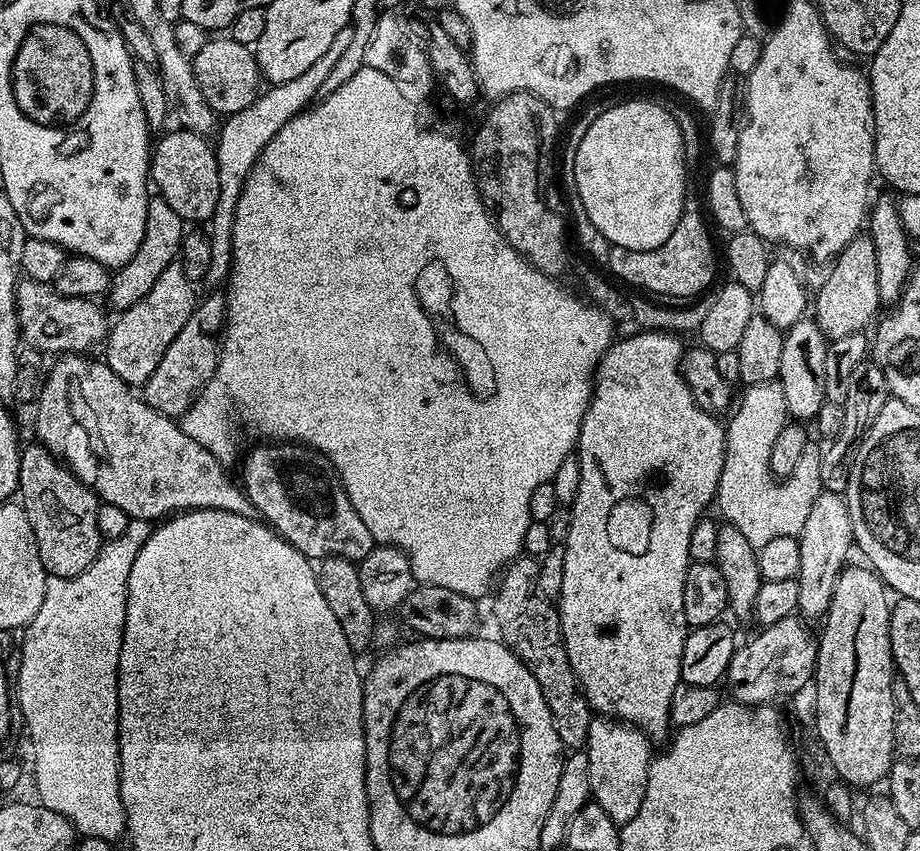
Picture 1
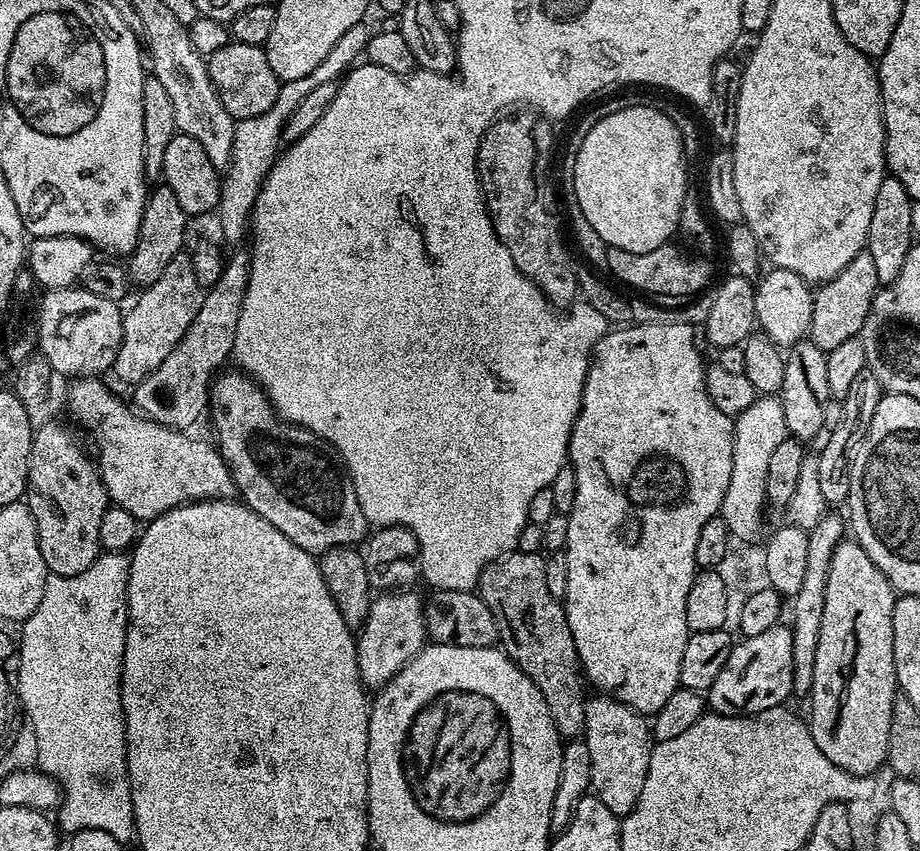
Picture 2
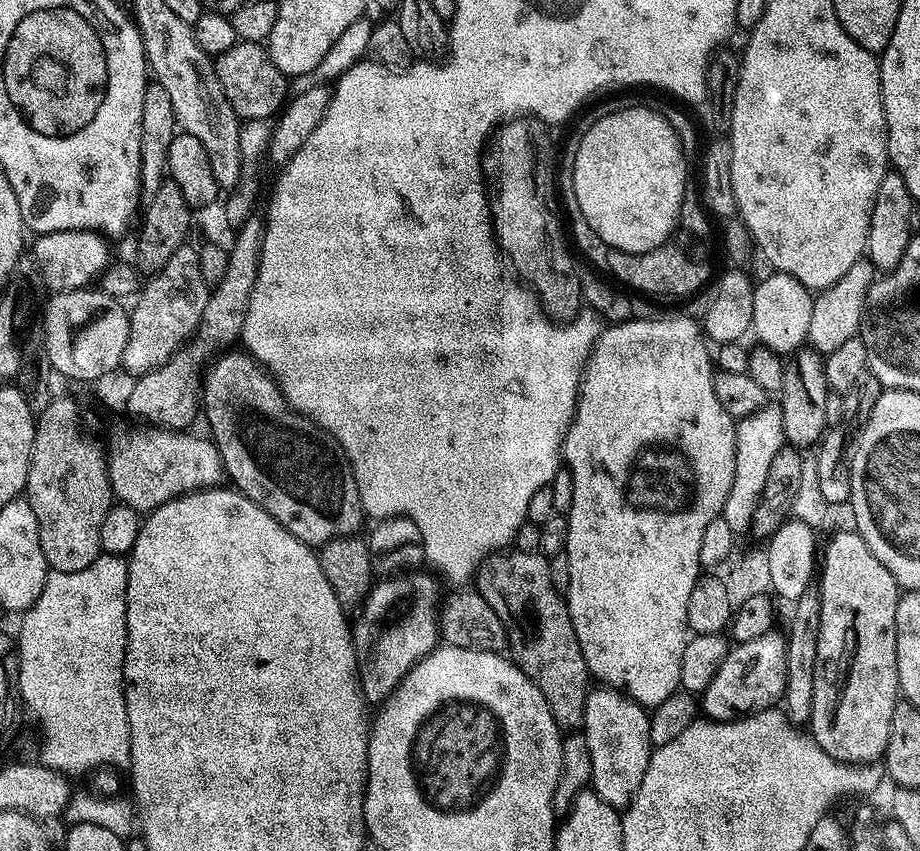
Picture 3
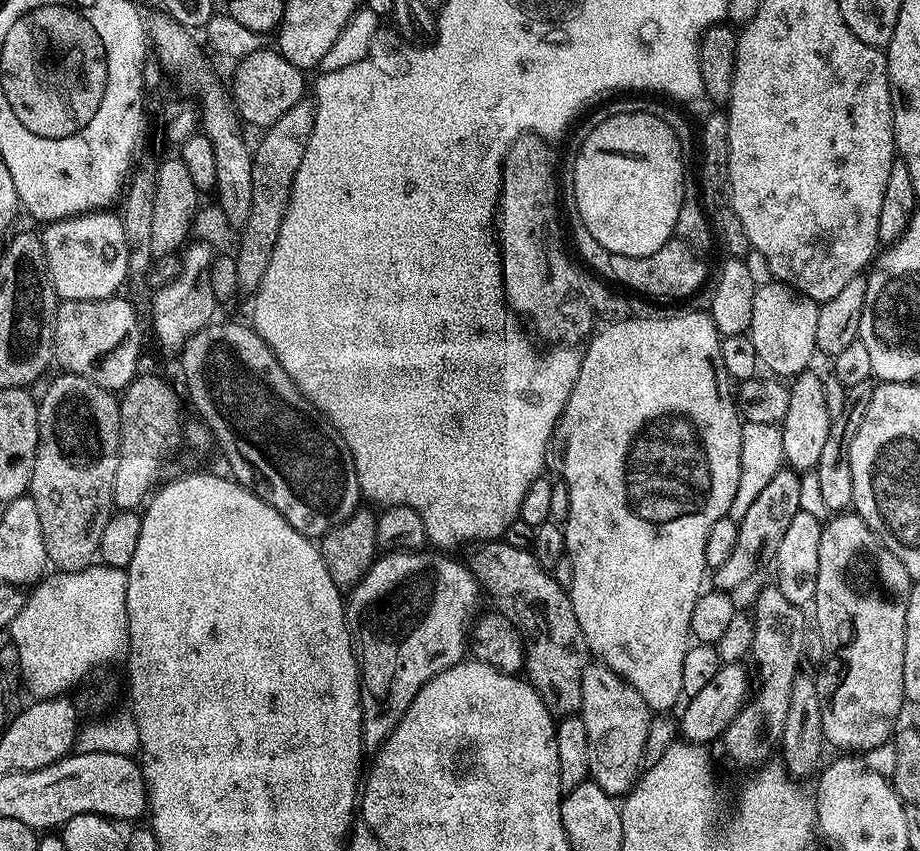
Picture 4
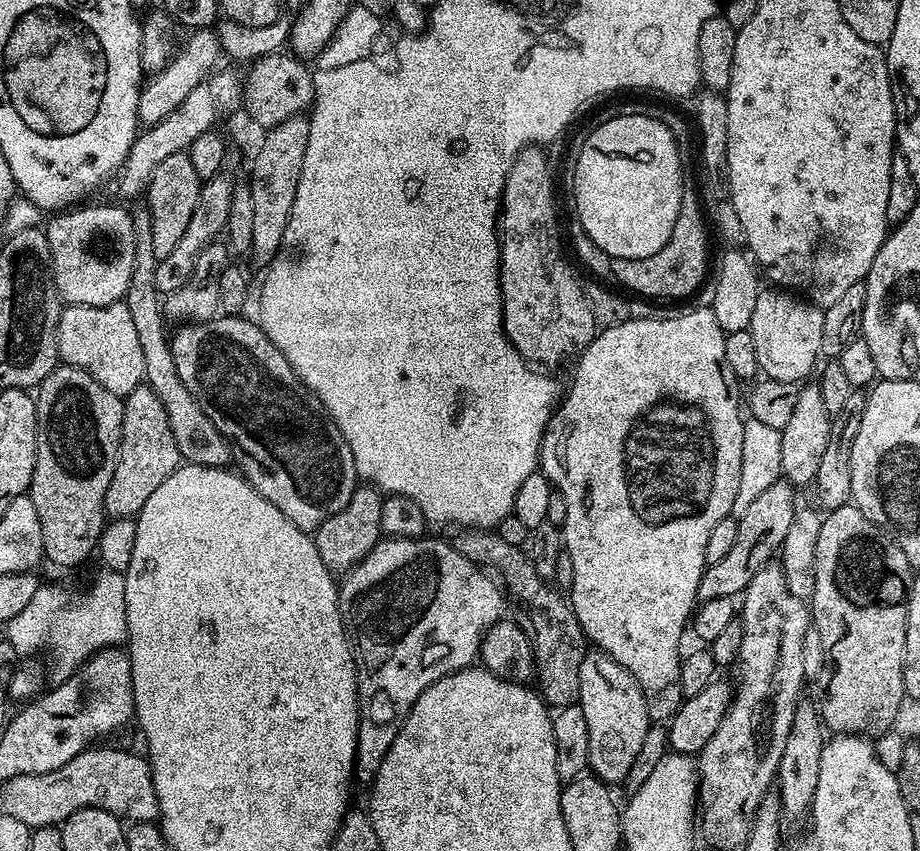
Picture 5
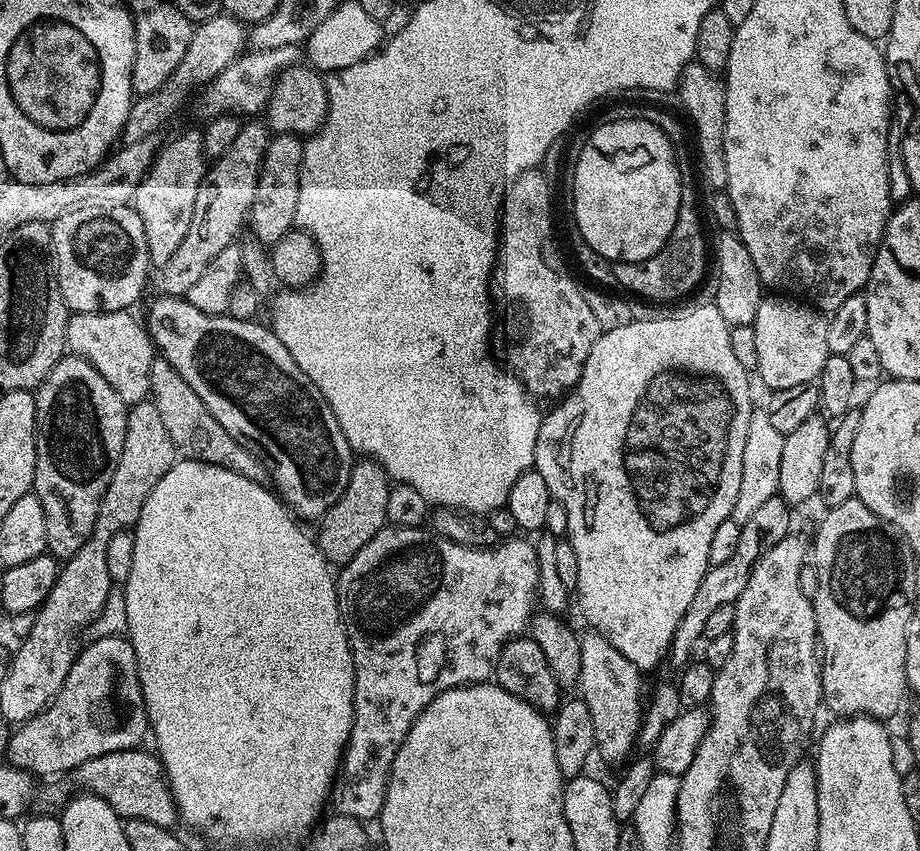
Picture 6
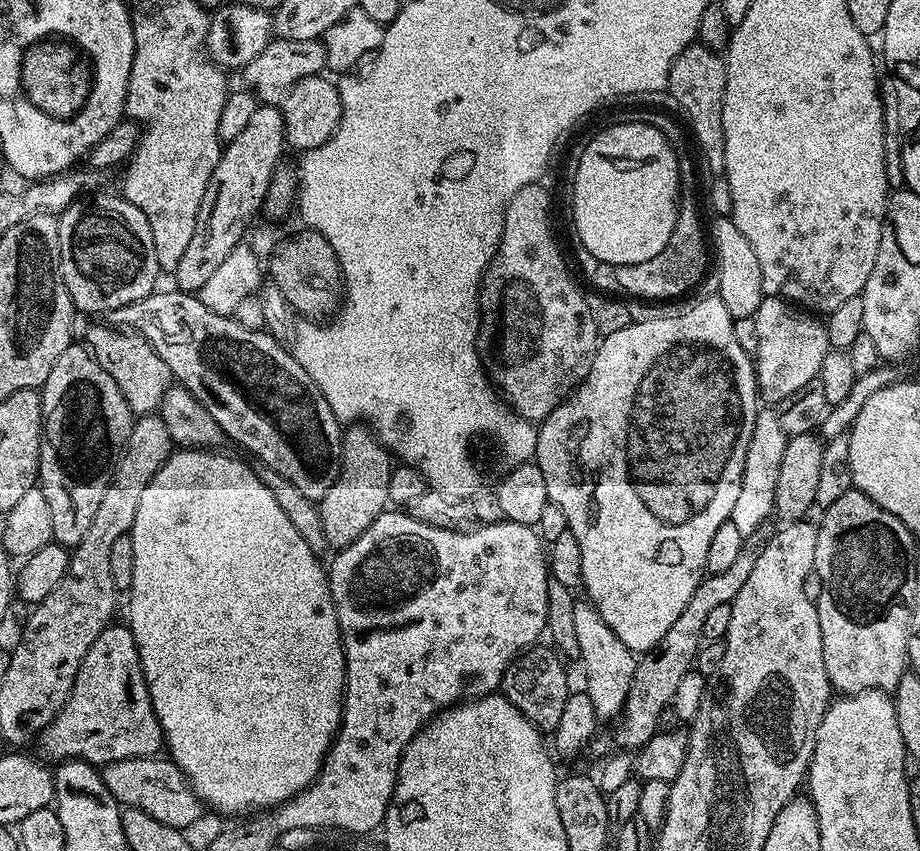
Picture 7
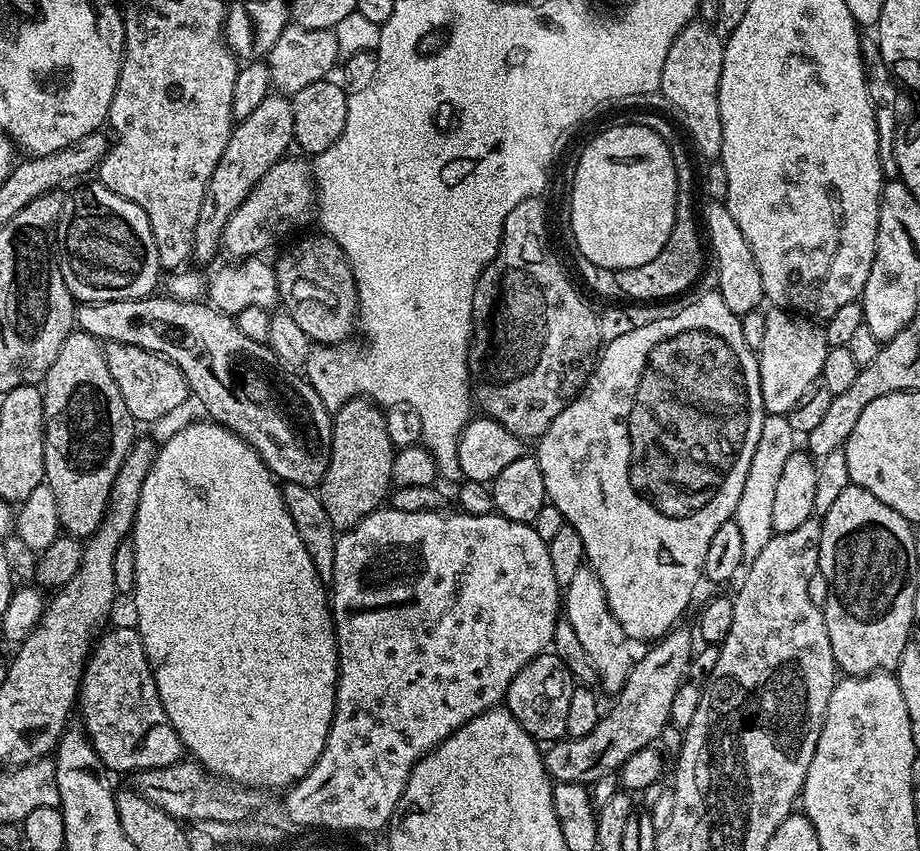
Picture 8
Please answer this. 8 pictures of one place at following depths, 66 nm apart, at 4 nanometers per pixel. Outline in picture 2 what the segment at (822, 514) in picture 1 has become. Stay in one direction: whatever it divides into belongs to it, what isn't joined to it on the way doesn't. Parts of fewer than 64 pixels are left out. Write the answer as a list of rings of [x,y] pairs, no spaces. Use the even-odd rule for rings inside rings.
[[[825,514],[808,532],[808,565],[806,579],[798,589],[798,594],[791,597],[790,616],[792,612],[792,641],[794,642],[794,666],[792,667],[793,693],[811,693],[814,678],[814,658],[818,654],[818,634],[822,630],[822,610],[826,610],[826,578],[830,570],[830,558],[834,558],[834,550],[845,539],[846,524],[843,519],[832,514]]]

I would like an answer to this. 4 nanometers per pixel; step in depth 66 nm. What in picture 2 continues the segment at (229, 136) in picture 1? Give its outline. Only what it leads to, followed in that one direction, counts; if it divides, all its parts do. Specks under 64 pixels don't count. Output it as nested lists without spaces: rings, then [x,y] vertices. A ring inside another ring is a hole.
[[[359,24],[351,27],[350,30],[346,30],[345,34],[338,38],[338,42],[334,44],[326,58],[310,74],[306,74],[305,78],[285,81],[280,87],[274,106],[266,113],[255,115],[254,118],[237,121],[234,130],[231,162],[221,181],[219,206],[216,211],[219,220],[222,222],[224,241],[227,245],[239,245],[238,242],[243,236],[245,239],[257,194],[264,183],[264,177],[275,163],[286,120],[310,91],[325,82],[341,77],[347,71],[345,68],[351,64],[352,60],[359,53],[361,55],[365,51],[370,34],[364,27],[365,25]]]

